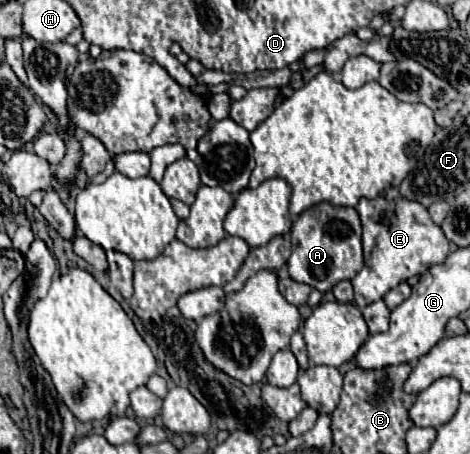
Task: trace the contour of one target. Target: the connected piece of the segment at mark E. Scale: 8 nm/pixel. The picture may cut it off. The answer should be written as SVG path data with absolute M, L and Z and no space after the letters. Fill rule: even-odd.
M382 195L376 199L362 199L356 207L362 219L362 245L364 245L364 267L352 279L354 301L360 309L382 299L386 291L394 289L398 283L422 275L436 263L442 263L448 249L448 239L444 231L430 219L428 209L420 203L408 199L386 201Z

